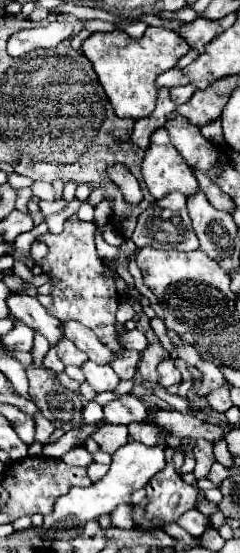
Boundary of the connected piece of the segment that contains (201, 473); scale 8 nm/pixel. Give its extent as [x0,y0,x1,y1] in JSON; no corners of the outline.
[193,440,215,480]

